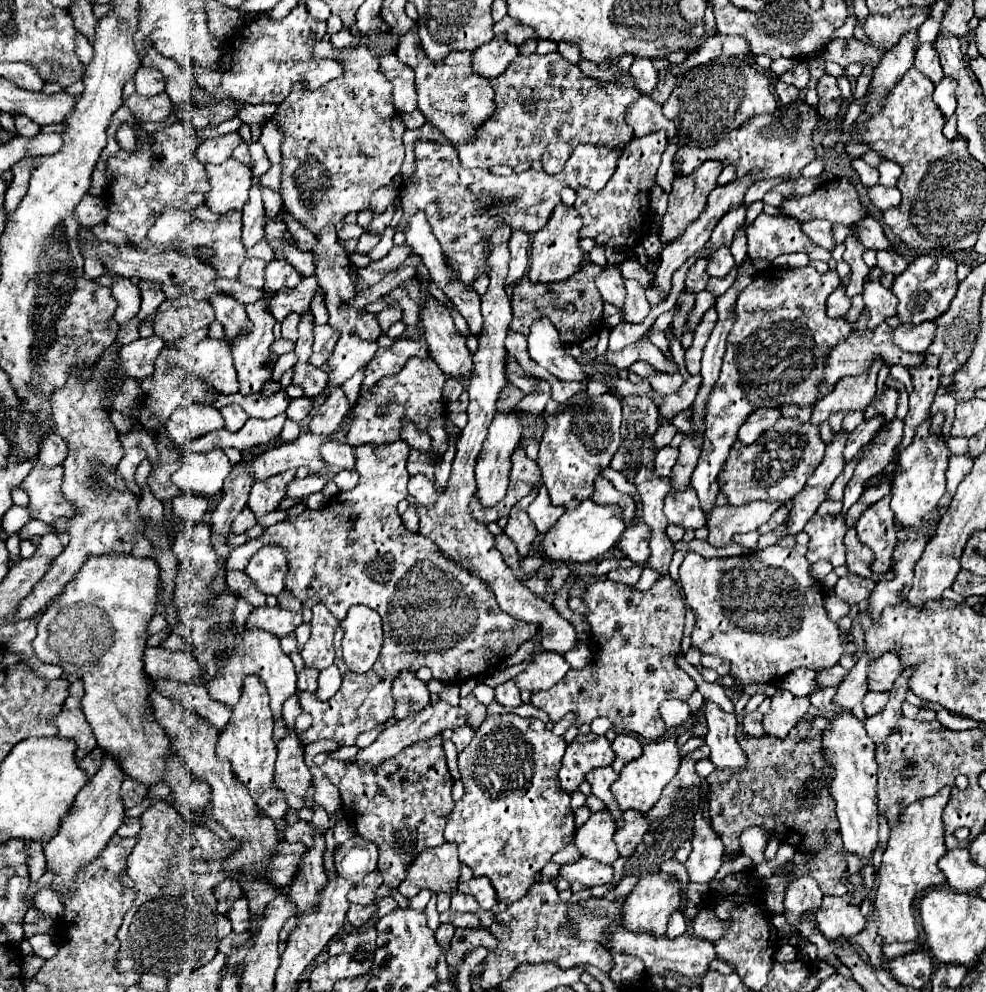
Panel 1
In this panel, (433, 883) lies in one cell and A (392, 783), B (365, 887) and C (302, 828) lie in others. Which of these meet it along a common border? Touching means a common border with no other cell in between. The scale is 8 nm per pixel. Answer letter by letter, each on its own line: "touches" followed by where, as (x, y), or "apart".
A: touches (414, 857)
B: apart
C: apart

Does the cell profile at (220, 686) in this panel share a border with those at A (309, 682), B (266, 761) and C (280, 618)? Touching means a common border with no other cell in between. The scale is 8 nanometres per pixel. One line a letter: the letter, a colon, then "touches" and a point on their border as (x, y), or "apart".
A: touches (296, 681)
B: touches (265, 689)
C: touches (264, 630)

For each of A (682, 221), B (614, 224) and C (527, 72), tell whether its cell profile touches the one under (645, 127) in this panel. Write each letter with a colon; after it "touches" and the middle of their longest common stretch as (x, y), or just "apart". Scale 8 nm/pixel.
A: apart
B: touches (653, 132)
C: touches (625, 114)

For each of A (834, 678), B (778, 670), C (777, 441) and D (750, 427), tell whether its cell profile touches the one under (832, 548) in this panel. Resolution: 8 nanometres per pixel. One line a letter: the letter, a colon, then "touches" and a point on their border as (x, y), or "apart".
A: apart
B: touches (805, 555)
C: apart
D: apart

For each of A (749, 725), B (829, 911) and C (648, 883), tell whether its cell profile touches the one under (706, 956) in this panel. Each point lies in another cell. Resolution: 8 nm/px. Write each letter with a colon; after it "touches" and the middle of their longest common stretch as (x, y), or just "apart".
A: apart
B: apart
C: touches (641, 932)

